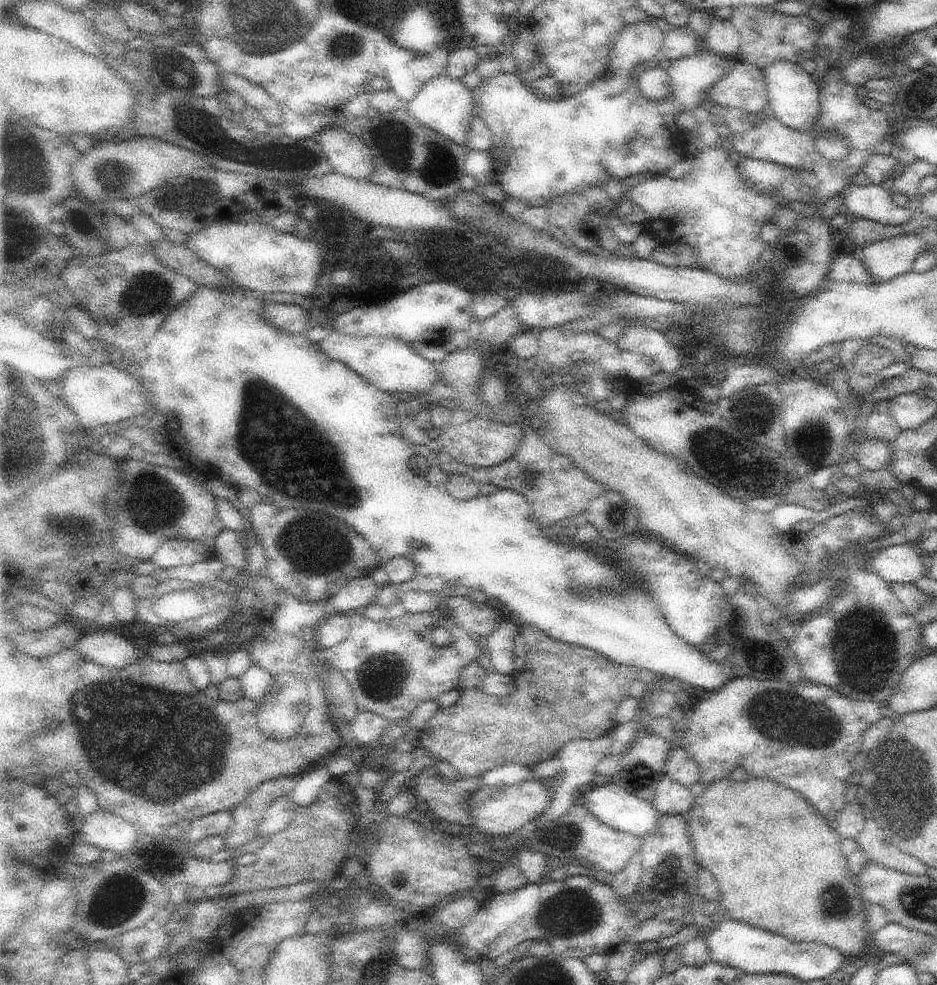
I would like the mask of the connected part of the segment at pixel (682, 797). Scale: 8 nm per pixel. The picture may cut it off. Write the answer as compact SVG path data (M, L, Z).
M665 772L652 803L662 816L676 812L686 815L695 803L695 797L686 785L675 781Z

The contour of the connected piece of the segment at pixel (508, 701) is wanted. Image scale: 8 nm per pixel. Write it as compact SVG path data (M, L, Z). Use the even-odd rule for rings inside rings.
M537 626L522 628L526 628L528 654L525 669L518 678L514 677L515 687L510 694L501 697L486 694L481 687L487 675L486 670L478 662L473 662L462 671L459 703L438 710L419 730L421 747L432 752L434 758L441 758L452 764L460 772L461 778L481 778L489 770L508 763L531 768L541 760L557 756L562 747L572 739L596 740L603 734L612 734L618 725L615 721L618 707L631 696L630 684L638 679L640 671L637 667L620 666L590 648L550 638Z

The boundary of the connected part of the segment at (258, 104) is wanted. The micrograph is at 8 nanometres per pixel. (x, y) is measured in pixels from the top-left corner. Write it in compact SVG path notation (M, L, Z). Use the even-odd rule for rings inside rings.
M220 71L220 85L223 90L236 91L246 101L247 106L257 108L270 126L283 124L281 108L261 86L250 82L247 78L234 73Z

